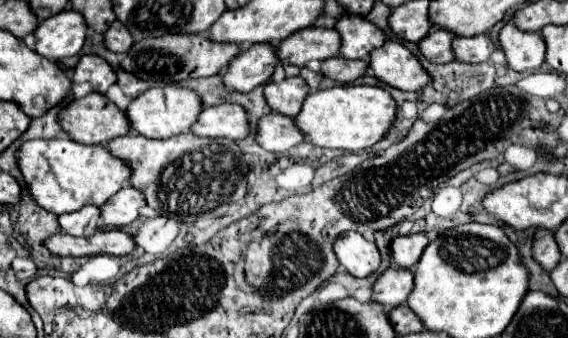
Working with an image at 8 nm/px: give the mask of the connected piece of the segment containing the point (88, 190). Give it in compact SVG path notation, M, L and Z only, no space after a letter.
M38 139L38 141L24 141L18 149L18 167L24 175L26 187L32 195L32 199L42 207L48 209L54 215L72 213L82 209L84 205L102 205L106 203L124 183L130 179L130 167L124 161L118 161L110 155L110 151L102 145L80 145L72 139Z

